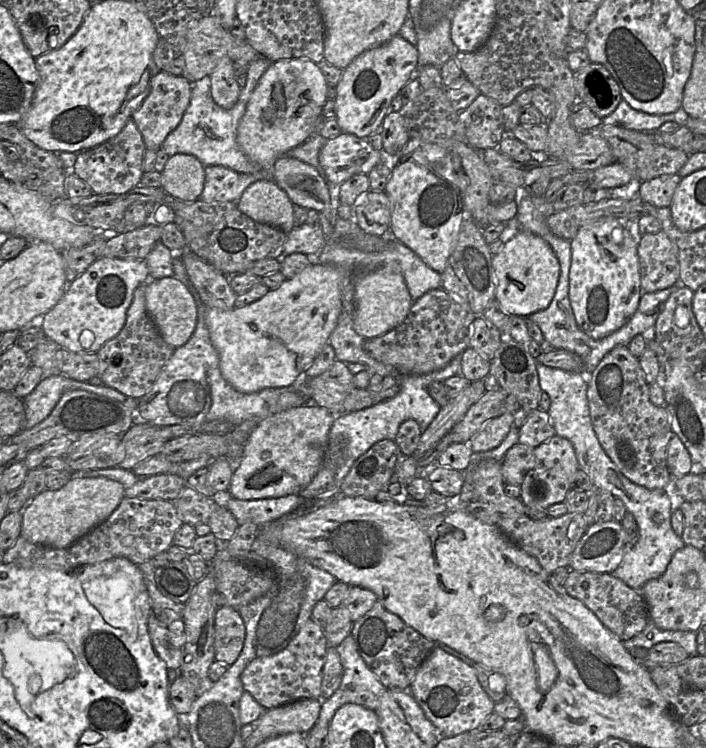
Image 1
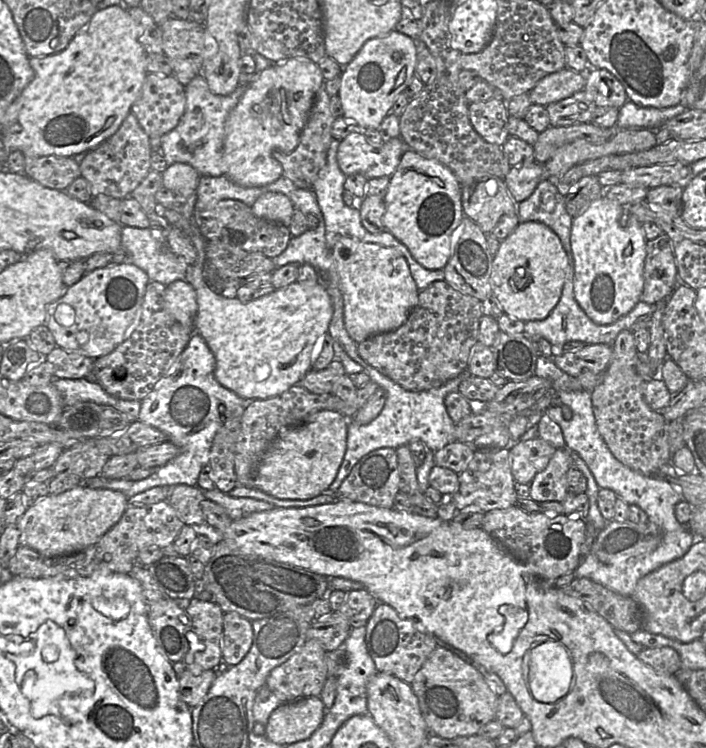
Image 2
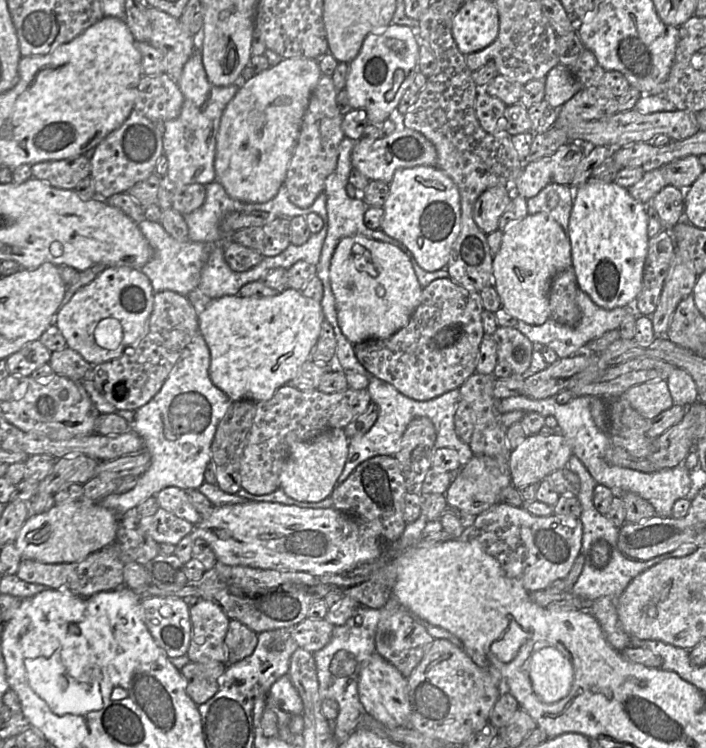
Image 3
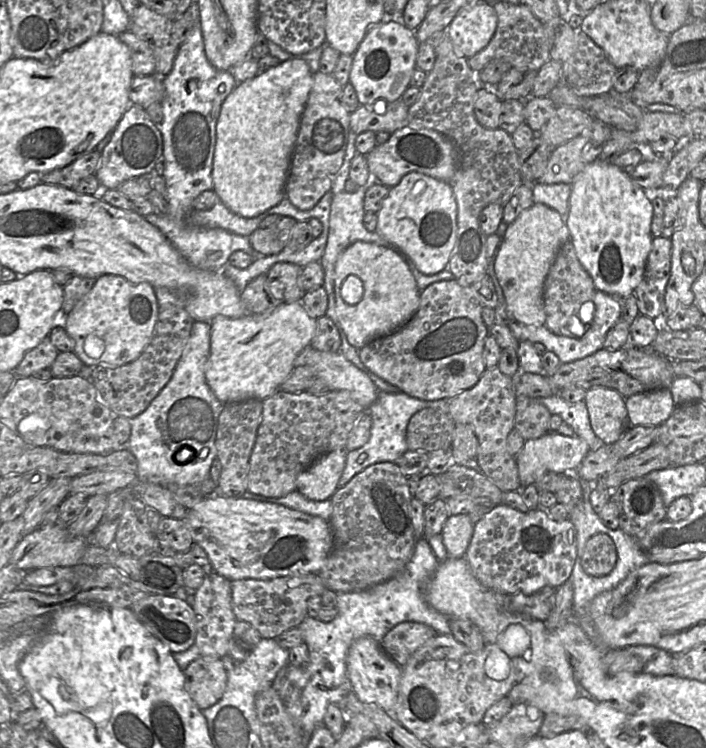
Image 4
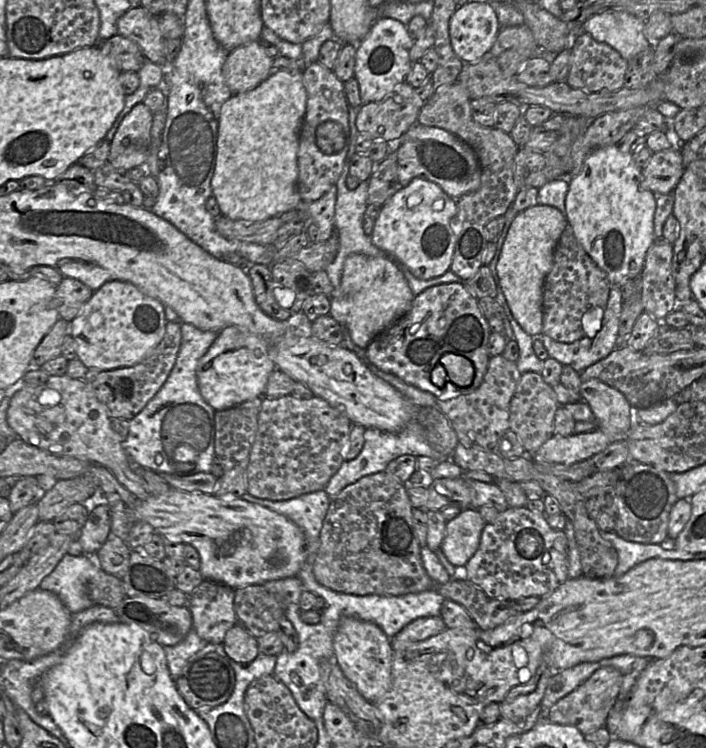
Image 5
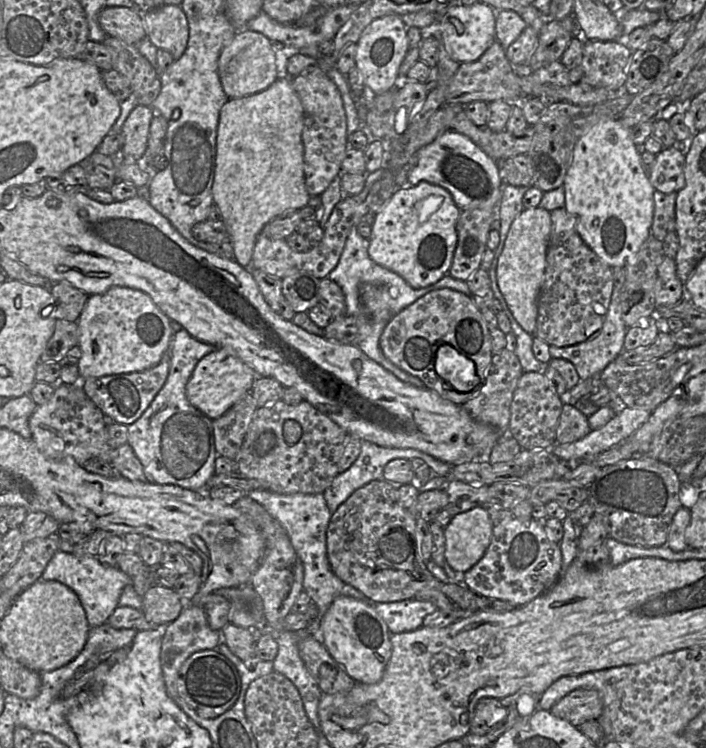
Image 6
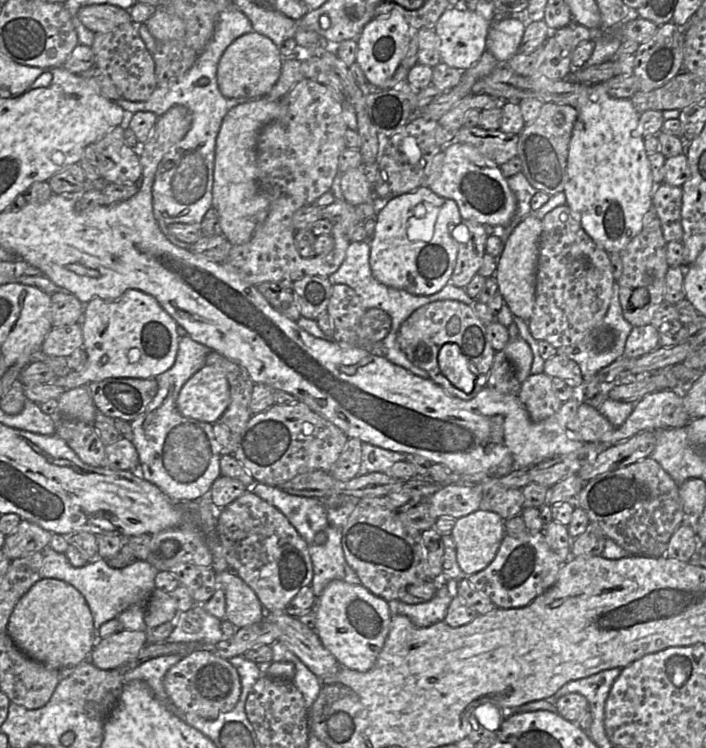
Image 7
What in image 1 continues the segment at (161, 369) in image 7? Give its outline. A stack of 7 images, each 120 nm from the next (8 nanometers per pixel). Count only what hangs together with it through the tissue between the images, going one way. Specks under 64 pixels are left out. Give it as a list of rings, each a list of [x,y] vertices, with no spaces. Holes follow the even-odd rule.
[[[99,257],[71,282],[60,301],[33,324],[38,324],[59,347],[75,353],[97,353],[122,330],[135,289],[148,279],[143,260]]]

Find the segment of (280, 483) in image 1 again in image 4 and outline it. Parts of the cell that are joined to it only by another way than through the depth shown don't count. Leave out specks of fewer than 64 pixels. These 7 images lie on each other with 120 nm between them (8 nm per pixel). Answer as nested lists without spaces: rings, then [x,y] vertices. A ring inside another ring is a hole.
[[[342,448],[321,456],[297,476],[296,490],[312,501],[329,500],[338,489],[346,455],[346,449]]]

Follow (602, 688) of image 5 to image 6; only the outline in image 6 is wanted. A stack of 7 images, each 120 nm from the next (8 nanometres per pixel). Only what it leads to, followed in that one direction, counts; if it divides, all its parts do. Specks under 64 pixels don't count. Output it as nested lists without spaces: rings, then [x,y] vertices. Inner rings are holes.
[[[576,689],[561,698],[551,713],[579,727],[589,720],[597,720],[603,711],[600,694],[594,689]]]

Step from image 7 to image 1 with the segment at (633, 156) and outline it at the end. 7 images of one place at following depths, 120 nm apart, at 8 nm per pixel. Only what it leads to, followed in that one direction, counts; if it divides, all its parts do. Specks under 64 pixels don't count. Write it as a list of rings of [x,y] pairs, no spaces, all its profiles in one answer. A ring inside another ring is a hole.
[[[606,217],[581,228],[570,241],[569,300],[580,329],[601,339],[621,328],[637,310],[642,295],[638,244],[622,221]]]

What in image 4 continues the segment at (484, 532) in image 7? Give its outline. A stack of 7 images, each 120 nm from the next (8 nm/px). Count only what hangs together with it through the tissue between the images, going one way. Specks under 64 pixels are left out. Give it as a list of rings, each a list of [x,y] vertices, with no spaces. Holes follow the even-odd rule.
[[[468,514],[448,516],[440,533],[448,558],[465,557],[473,530],[474,524]]]

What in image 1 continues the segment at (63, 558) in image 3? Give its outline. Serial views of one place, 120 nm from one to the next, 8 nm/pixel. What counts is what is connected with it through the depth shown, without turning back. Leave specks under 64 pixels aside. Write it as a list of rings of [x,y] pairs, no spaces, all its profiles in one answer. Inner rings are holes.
[[[104,477],[71,479],[59,490],[42,491],[22,511],[21,534],[31,543],[66,548],[103,523],[125,497],[121,483]]]

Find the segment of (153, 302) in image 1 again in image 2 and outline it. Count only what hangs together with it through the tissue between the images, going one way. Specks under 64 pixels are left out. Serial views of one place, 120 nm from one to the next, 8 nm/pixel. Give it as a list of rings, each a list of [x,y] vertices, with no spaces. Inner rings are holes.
[[[177,280],[166,286],[165,309],[184,328],[194,331],[194,321],[198,310],[196,292],[185,280]]]

